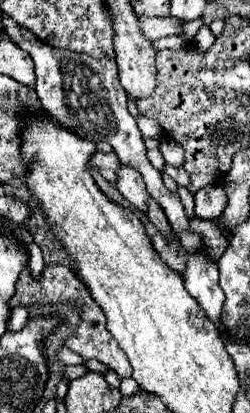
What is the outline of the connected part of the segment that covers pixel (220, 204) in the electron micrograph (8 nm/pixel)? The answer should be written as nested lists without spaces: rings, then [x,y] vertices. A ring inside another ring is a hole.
[[[209,185],[195,193],[195,215],[203,219],[217,219],[221,217],[227,205],[227,197],[221,185]]]

